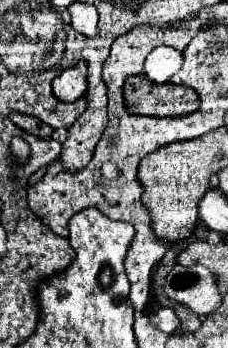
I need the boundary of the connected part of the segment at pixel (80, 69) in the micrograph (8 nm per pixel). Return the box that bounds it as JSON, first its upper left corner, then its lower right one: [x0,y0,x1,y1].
[53,61,87,103]

